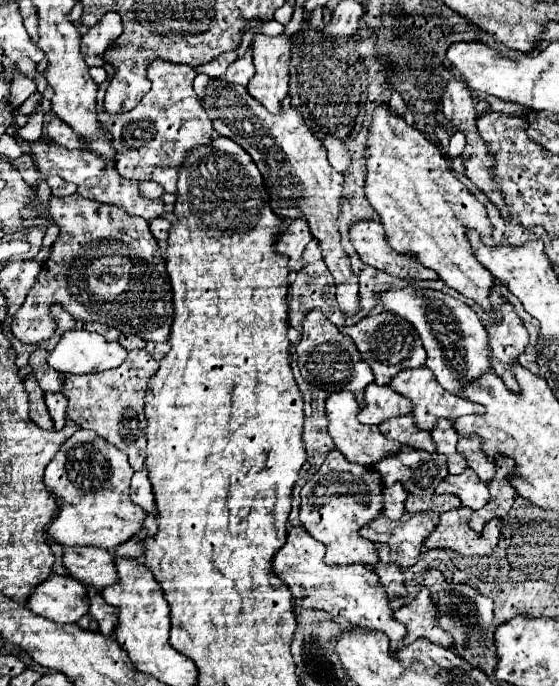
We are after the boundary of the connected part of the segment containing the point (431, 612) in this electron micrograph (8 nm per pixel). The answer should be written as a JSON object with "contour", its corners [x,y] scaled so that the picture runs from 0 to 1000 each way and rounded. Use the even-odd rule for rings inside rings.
{"contour":[[[753,856],[746,870],[707,891],[707,905],[717,905],[728,914],[728,926],[721,929],[721,937],[732,940],[750,929],[760,929],[789,943],[807,943],[807,929],[800,929],[800,920],[792,920],[778,908],[778,882],[767,873],[767,862]]]}

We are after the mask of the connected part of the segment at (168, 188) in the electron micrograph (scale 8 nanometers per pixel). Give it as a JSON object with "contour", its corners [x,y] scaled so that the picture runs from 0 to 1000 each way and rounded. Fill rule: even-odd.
{"contour":[[[284,243],[274,249],[270,261],[277,267],[284,267],[295,281],[313,281],[313,270],[317,270],[317,246],[306,246],[306,243]]]}

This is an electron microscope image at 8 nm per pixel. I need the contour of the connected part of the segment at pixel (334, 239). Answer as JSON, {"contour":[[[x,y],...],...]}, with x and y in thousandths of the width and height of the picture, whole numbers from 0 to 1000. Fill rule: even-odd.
{"contour":[[[377,115],[367,127],[367,141],[360,150],[381,176],[385,191],[392,197],[413,200],[453,229],[478,270],[492,310],[499,310],[499,316],[513,316],[517,322],[546,316],[560,345],[581,354],[578,380],[599,407],[606,448],[617,459],[631,459],[642,450],[642,415],[624,386],[624,372],[606,354],[610,343],[599,328],[599,316],[606,313],[606,287],[614,278],[614,252],[589,241],[574,203],[546,179],[535,156],[506,153],[503,165],[488,168],[470,159],[470,153],[456,147],[435,124],[406,124],[403,115]]]}

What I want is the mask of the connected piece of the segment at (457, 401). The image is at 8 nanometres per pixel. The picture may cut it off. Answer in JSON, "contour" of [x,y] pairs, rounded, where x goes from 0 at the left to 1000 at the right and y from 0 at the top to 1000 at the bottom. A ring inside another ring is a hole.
{"contour":[[[746,535],[746,538],[721,538],[721,541],[714,541],[714,544],[699,552],[696,564],[699,564],[703,570],[717,573],[721,579],[728,579],[728,582],[739,587],[739,593],[750,593],[746,620],[750,620],[750,625],[760,625],[760,628],[771,628],[771,625],[778,622],[778,617],[782,617],[785,608],[796,608],[796,611],[807,611],[807,614],[810,614],[810,611],[818,611],[818,608],[825,608],[825,605],[864,602],[864,593],[860,593],[860,590],[843,587],[843,585],[835,585],[835,582],[825,582],[825,579],[818,579],[818,576],[810,576],[810,573],[800,573],[800,570],[778,555],[775,544],[771,544],[764,535]]]}

